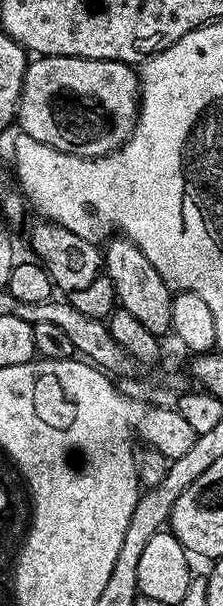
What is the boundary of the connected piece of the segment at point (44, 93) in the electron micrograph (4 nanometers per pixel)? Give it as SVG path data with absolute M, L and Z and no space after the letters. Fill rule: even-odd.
M37 56L26 65L23 76L21 98L17 101L16 125L20 133L26 134L31 140L39 140L39 144L47 144L59 152L74 154L80 158L103 158L112 150L118 150L130 136L133 127L137 124L137 111L139 109L139 74L130 63L99 60L98 58L68 58L67 56Z

